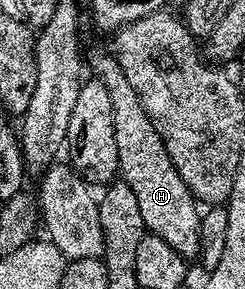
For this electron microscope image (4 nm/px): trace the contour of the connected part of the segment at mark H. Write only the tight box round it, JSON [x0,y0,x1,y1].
[86,49,201,259]

